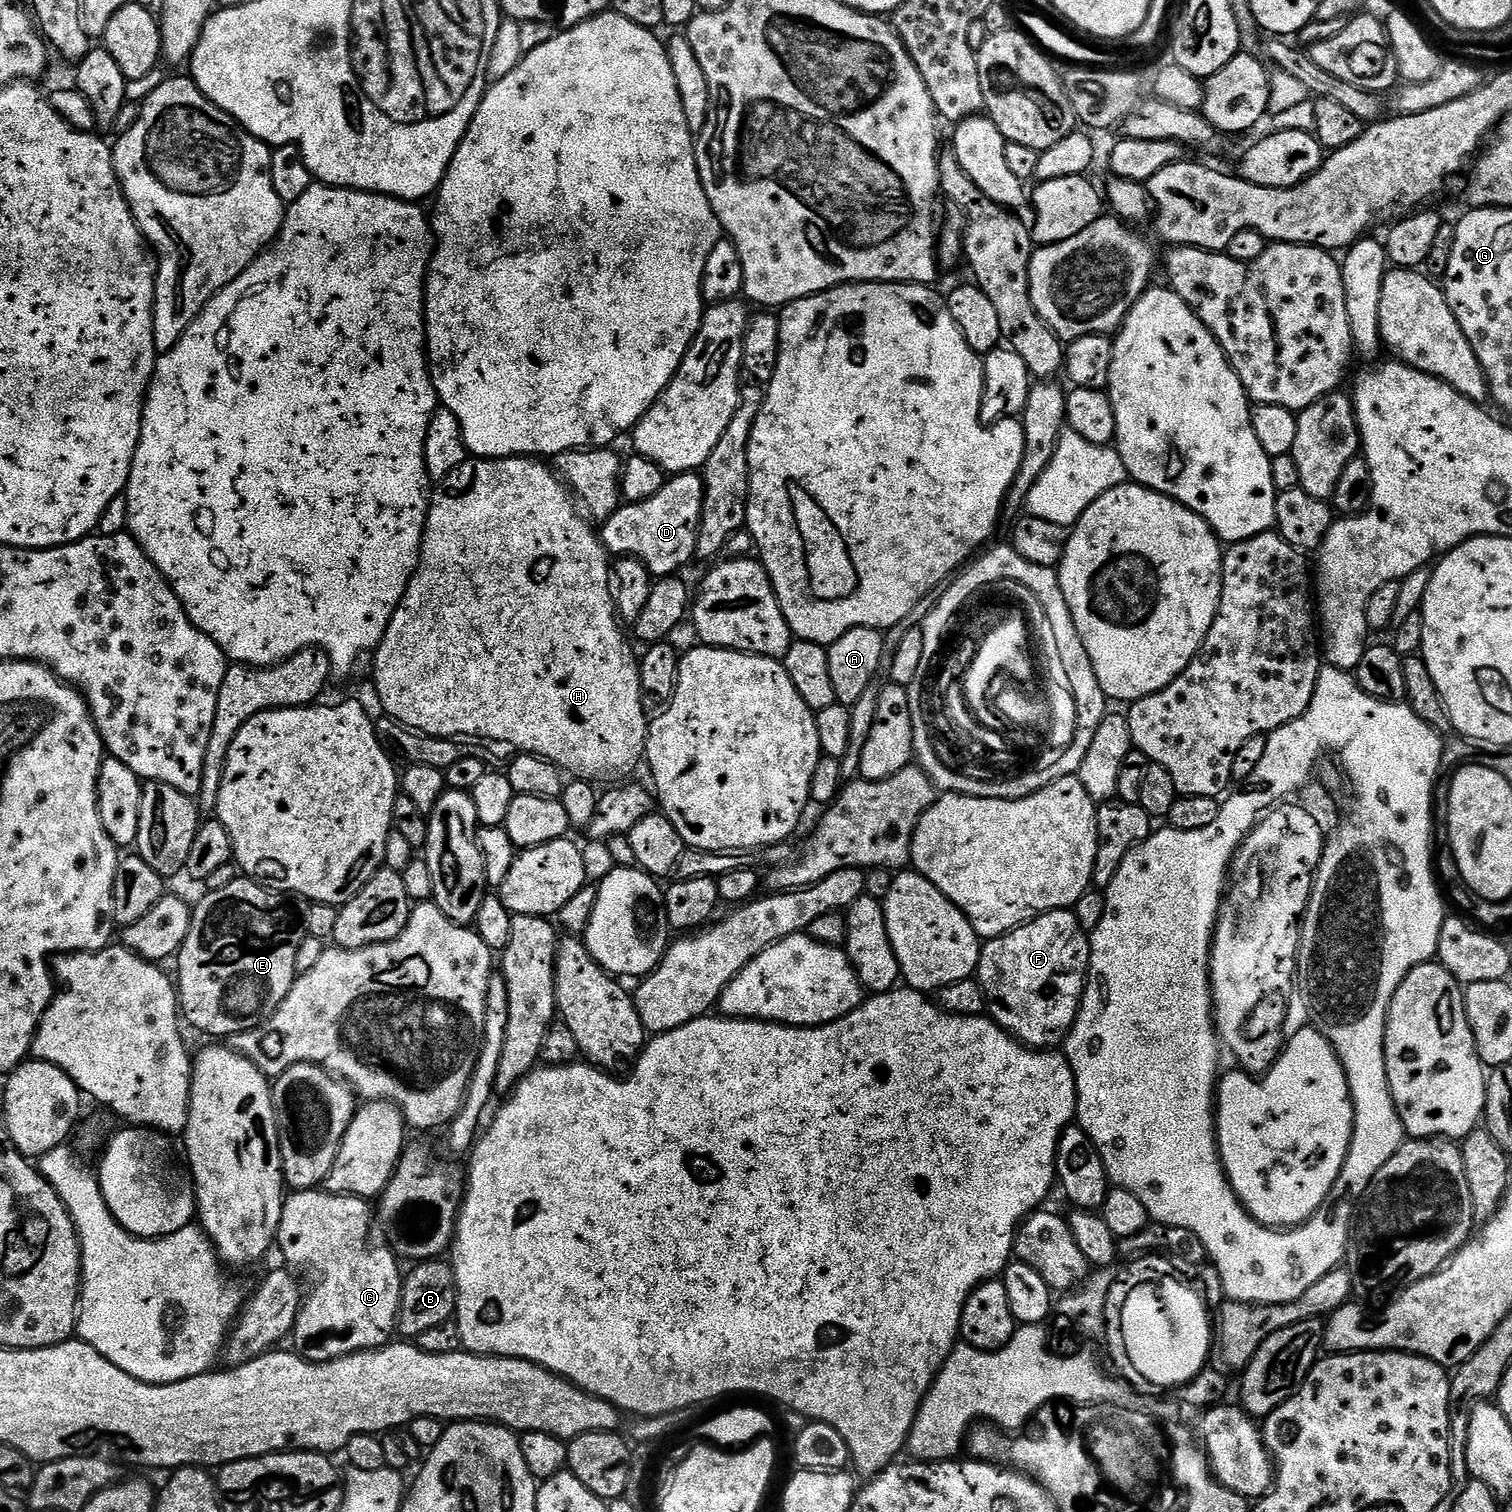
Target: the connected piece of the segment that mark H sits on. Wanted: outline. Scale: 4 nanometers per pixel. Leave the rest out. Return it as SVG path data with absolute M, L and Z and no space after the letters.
M507 456L501 460L469 458L435 485L424 523L424 540L420 544L420 564L374 653L376 665L372 668L372 680L376 683L376 696L384 707L385 717L398 720L415 732L424 732L428 736L475 738L496 746L509 744L517 753L550 761L572 778L628 778L645 759L644 747L648 745L650 723L642 702L638 656L632 653L624 637L625 629L617 617L614 598L610 594L610 553L597 529L595 532L583 515L576 516L577 505L572 505L564 497L565 485L555 471L544 464L547 463L543 459L530 456Z

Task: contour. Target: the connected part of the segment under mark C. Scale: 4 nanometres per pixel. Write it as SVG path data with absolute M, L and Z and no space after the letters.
M296 1190L291 1193L284 1201L284 1209L282 1210L282 1222L280 1229L276 1235L276 1244L278 1252L284 1255L283 1263L291 1266L293 1269L309 1268L316 1275L317 1284L313 1286L312 1293L303 1297L300 1305L300 1313L296 1319L296 1325L292 1327L291 1343L294 1345L295 1351L303 1356L305 1360L312 1360L316 1364L325 1364L328 1360L337 1360L343 1356L349 1356L355 1352L367 1352L370 1348L382 1348L385 1344L393 1339L394 1333L398 1328L400 1318L400 1295L404 1289L404 1276L400 1272L401 1261L395 1252L387 1243L378 1241L372 1237L372 1224L374 1228L374 1208L372 1208L367 1199L363 1196L336 1196L327 1190Z

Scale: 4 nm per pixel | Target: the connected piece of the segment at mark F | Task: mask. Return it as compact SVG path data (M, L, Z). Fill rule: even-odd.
M1075 911L1048 912L1036 920L1029 920L1013 932L993 940L983 941L980 961L975 970L984 996L988 999L987 1015L999 1028L1029 1048L1052 1050L1063 1045L1080 1012L1080 1000L1088 978L1088 960L1092 957L1089 933L1082 930Z

